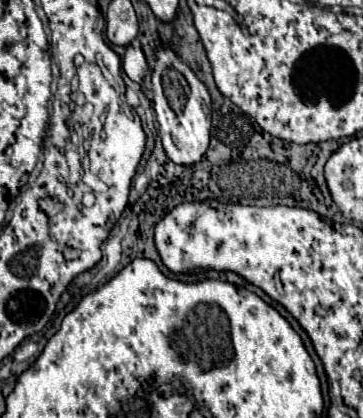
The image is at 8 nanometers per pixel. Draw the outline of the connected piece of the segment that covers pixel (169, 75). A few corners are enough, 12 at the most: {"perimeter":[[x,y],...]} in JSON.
{"perimeter":[[160,49],[152,101],[168,159],[194,165],[210,141],[210,93]]}

